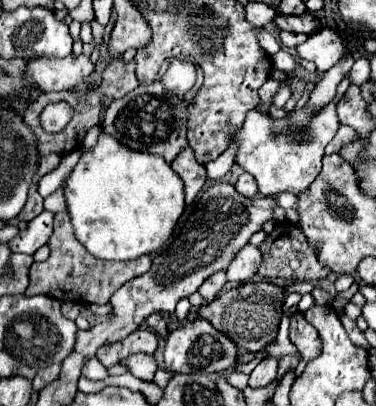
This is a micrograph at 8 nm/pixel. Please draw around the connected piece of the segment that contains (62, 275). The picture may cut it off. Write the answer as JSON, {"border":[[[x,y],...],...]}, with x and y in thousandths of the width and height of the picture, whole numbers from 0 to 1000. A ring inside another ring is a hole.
{"border":[[[184,525],[146,530],[130,608],[136,608],[136,633],[114,648],[82,653],[77,707],[66,717],[72,732],[114,722],[114,727],[146,732],[157,741],[205,741],[205,746],[242,741],[258,751],[279,751],[279,746],[290,746],[295,727],[316,707],[327,707],[343,687],[359,687],[402,663],[402,633],[391,633],[391,628],[354,638],[354,643],[269,643],[269,638],[237,628],[237,618],[226,618],[226,608],[215,608],[215,599],[205,599],[205,584],[194,579],[194,554],[184,539]]]}

